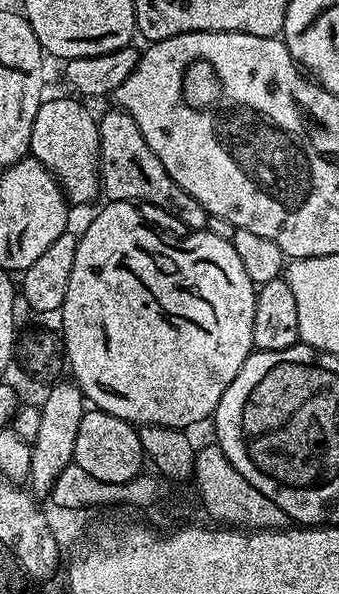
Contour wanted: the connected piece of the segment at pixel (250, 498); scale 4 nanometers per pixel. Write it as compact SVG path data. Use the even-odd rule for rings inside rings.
M215 444L203 449L200 447L194 453L193 484L204 513L209 514L212 517L210 519L218 525L248 531L284 529L288 525L289 519L283 510L248 483Z

